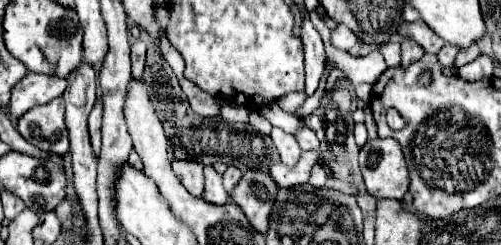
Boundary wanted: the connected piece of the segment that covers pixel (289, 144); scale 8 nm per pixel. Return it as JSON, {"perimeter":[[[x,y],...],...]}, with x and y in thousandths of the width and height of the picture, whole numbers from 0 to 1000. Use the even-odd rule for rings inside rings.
{"perimeter":[[[545,518],[545,535],[541,535],[541,567],[545,567],[545,592],[553,600],[553,616],[557,616],[557,633],[561,633],[561,657],[565,657],[569,673],[585,682],[585,673],[593,665],[597,633],[601,633],[601,608],[597,608],[597,592],[593,592],[593,567],[589,567],[585,551],[565,543],[565,535],[553,527],[553,518]]]}

